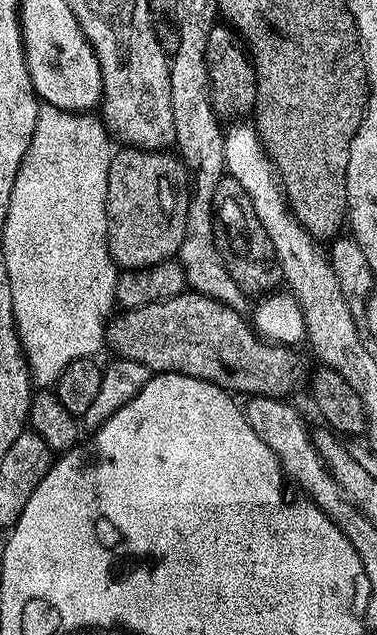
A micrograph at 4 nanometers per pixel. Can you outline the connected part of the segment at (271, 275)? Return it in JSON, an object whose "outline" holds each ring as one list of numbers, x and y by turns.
{"outline":[[223,176,220,184,216,184,214,239,218,245,218,255,228,268,228,276,236,280,236,284,246,295,265,296,279,289,282,266,276,260,272,240,268,232,264,232,260,220,256,220,256,212,252,208,252,200,248,200,248,192,244,192,238,181,229,176]]}

